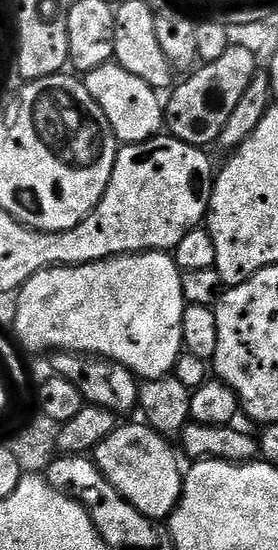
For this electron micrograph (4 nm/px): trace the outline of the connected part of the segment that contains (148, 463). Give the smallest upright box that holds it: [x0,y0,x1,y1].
[94,423,184,523]

